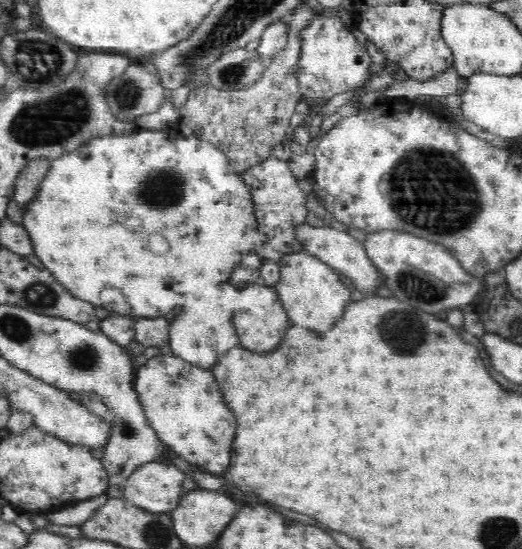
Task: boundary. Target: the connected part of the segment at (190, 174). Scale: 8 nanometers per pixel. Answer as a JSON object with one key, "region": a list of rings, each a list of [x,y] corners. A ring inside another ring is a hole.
{"region":[[[167,130],[100,137],[61,156],[50,164],[37,198],[23,209],[22,226],[32,241],[34,254],[73,296],[120,315],[145,318],[165,316],[173,308],[183,306],[183,296],[193,294],[191,290],[197,282],[193,276],[201,276],[201,272],[209,278],[217,276],[215,280],[227,280],[260,237],[251,191],[226,156],[214,144],[194,134],[183,137],[179,132]],[[163,170],[185,180],[185,194],[179,204],[157,208],[141,204],[139,200],[123,200],[121,210],[115,208],[121,198],[119,186],[141,186],[145,178]]]}

